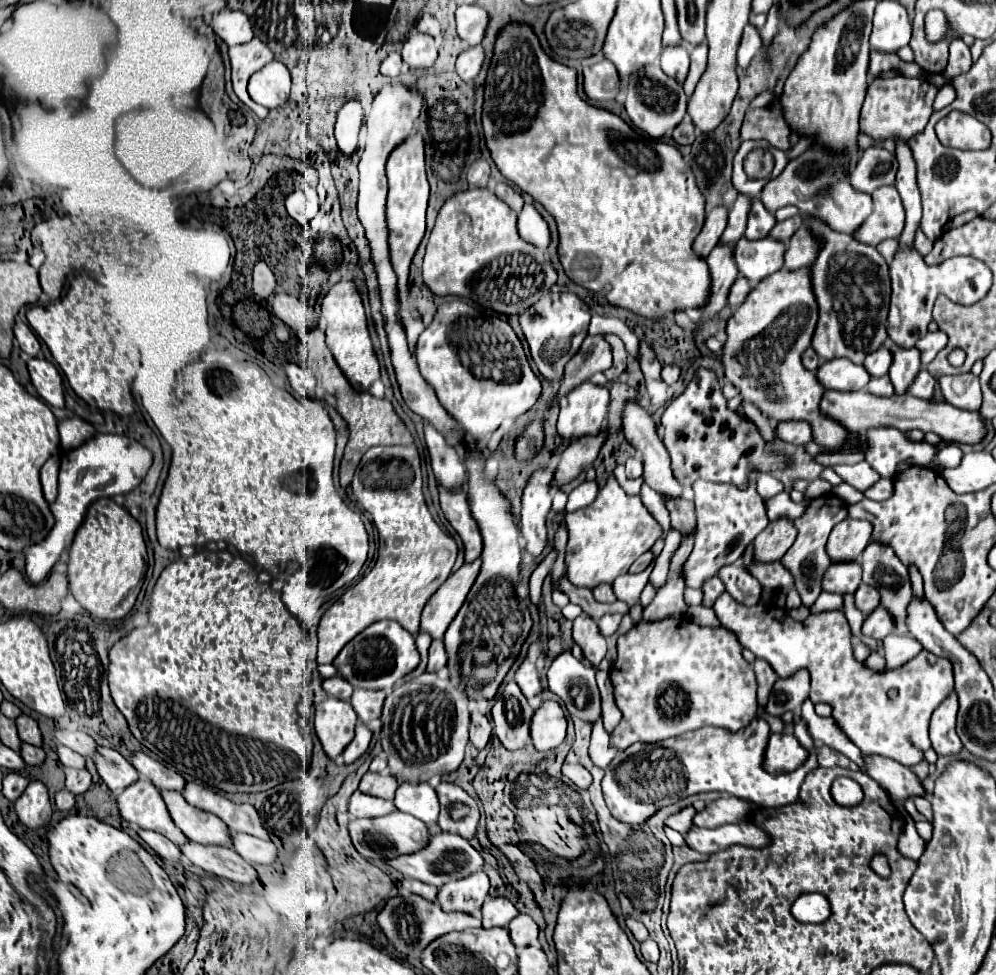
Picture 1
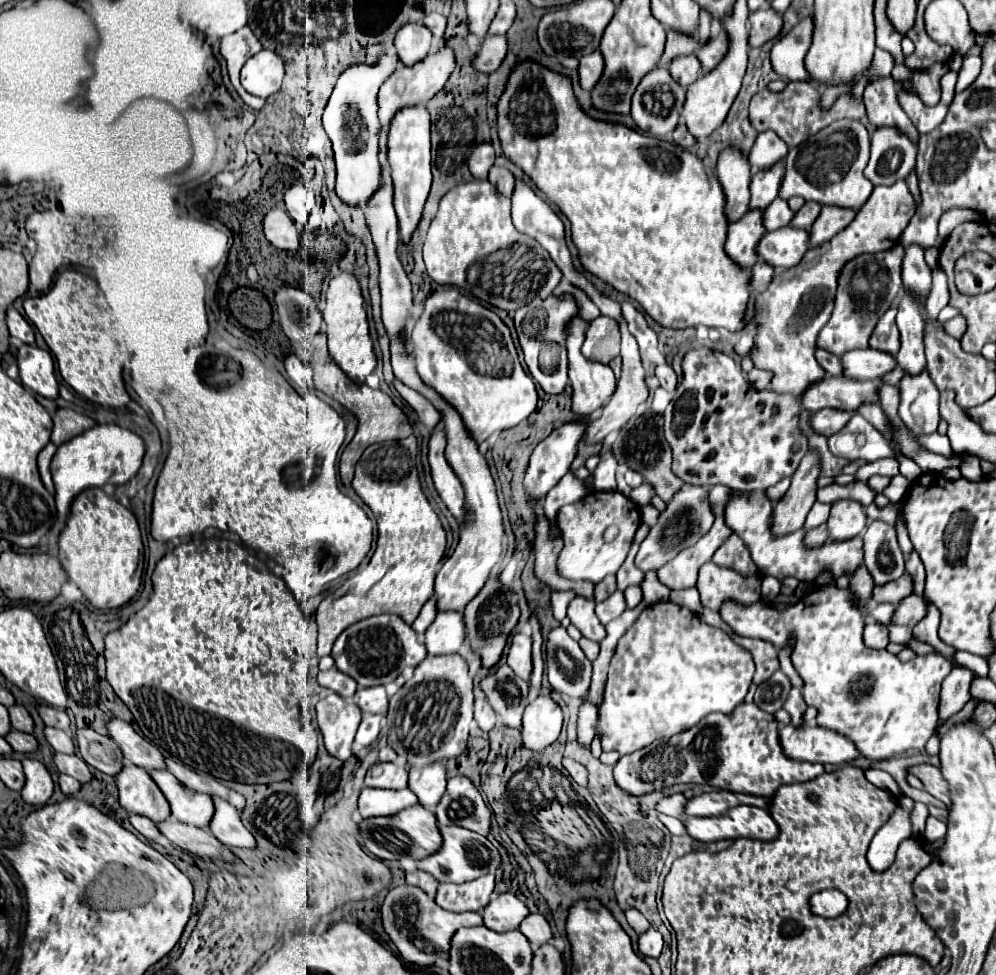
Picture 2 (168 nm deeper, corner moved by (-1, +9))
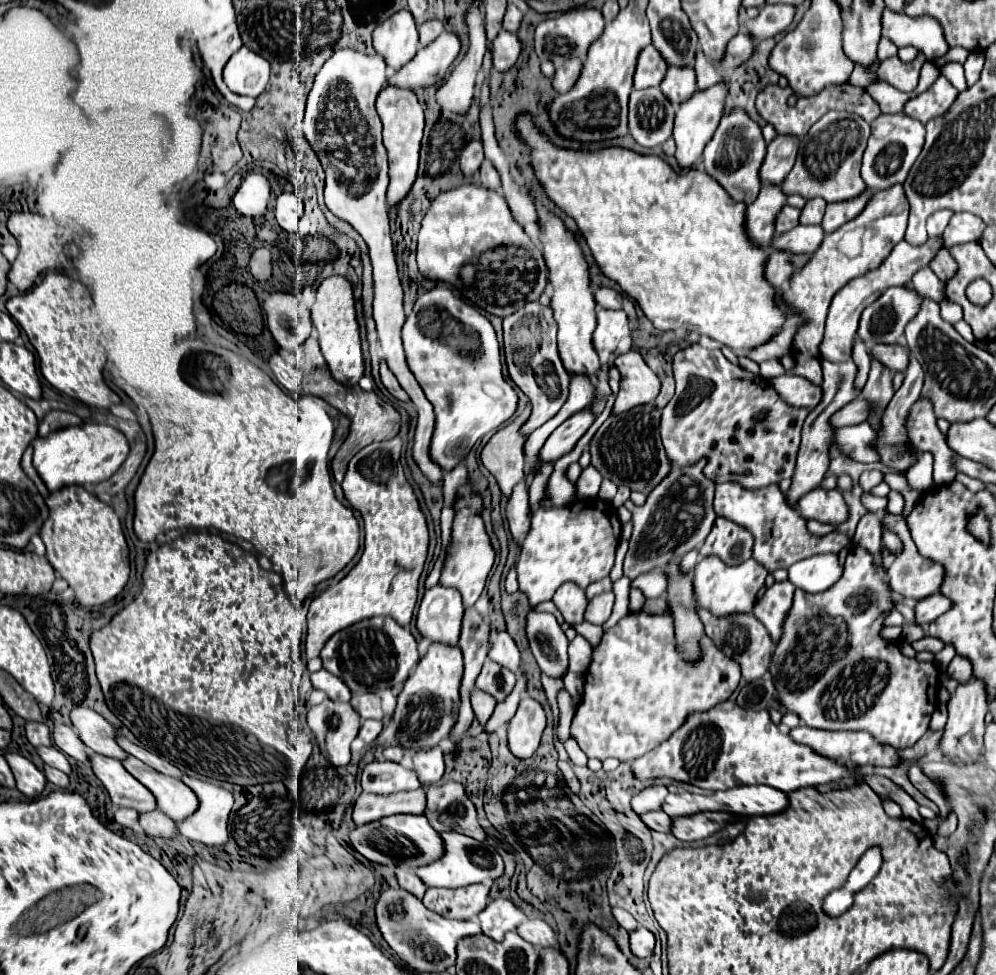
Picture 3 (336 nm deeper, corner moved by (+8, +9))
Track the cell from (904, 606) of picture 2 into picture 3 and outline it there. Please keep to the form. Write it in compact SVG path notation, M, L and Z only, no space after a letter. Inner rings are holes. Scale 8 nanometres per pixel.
M937 593L931 595L929 599L921 599L915 607L915 615L917 615L917 623L919 625L929 625L933 623L937 617L941 617L943 613L947 613L953 607L953 601L947 599L945 595Z

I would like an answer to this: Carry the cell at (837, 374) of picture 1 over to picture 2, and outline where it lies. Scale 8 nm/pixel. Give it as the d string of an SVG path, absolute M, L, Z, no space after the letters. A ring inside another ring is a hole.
M858 349L848 351L840 357L842 361L842 375L850 379L880 379L884 373L892 371L896 361L894 357L876 351L876 349Z

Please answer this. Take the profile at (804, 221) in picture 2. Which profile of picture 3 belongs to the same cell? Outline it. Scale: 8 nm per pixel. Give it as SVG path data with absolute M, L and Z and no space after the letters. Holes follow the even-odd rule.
M817 197L817 199L809 199L807 205L801 211L801 223L803 225L821 225L823 213L825 213L825 205L827 201Z

